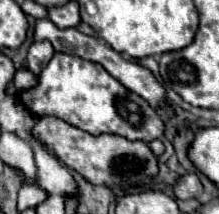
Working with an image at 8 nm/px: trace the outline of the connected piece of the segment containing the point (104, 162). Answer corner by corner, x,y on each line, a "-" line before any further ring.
41,117
33,127
33,135
51,149
67,167
75,169
93,185
109,187
117,197
129,193
141,193
149,189
149,183
157,177
157,157
143,141
129,141
119,135
91,135
57,117

